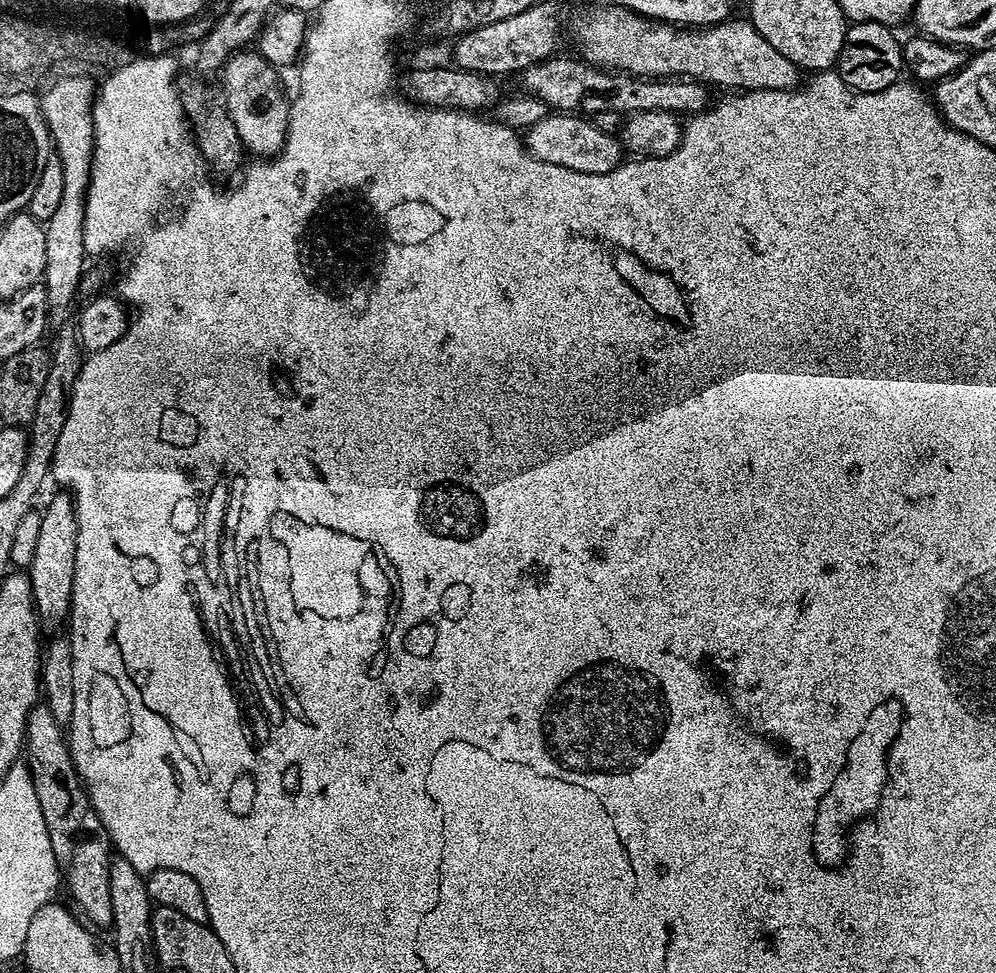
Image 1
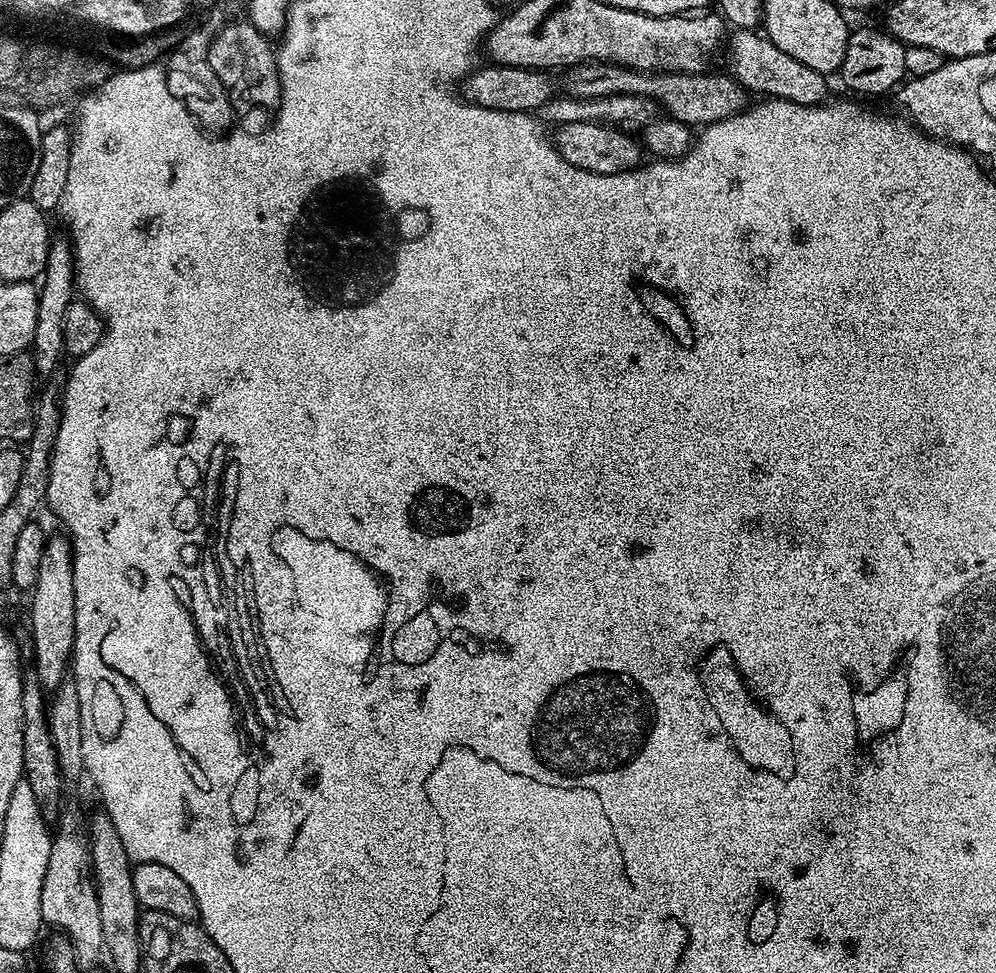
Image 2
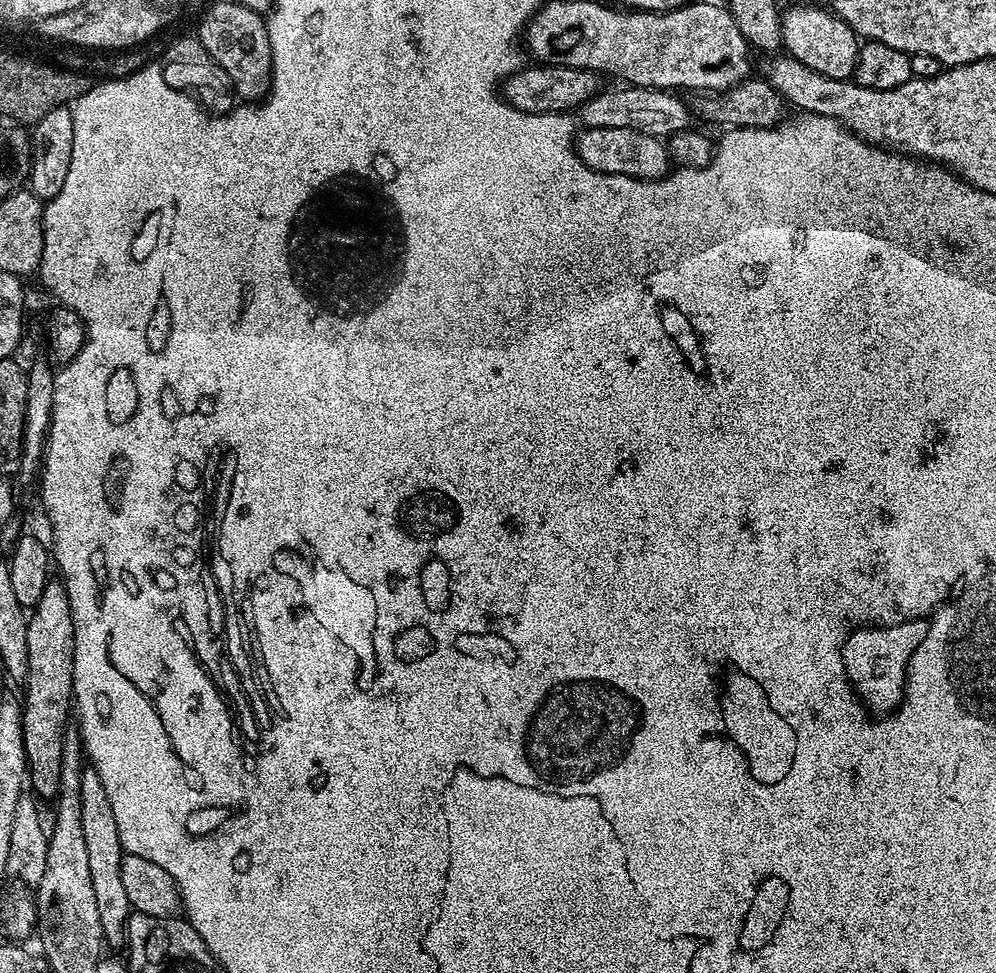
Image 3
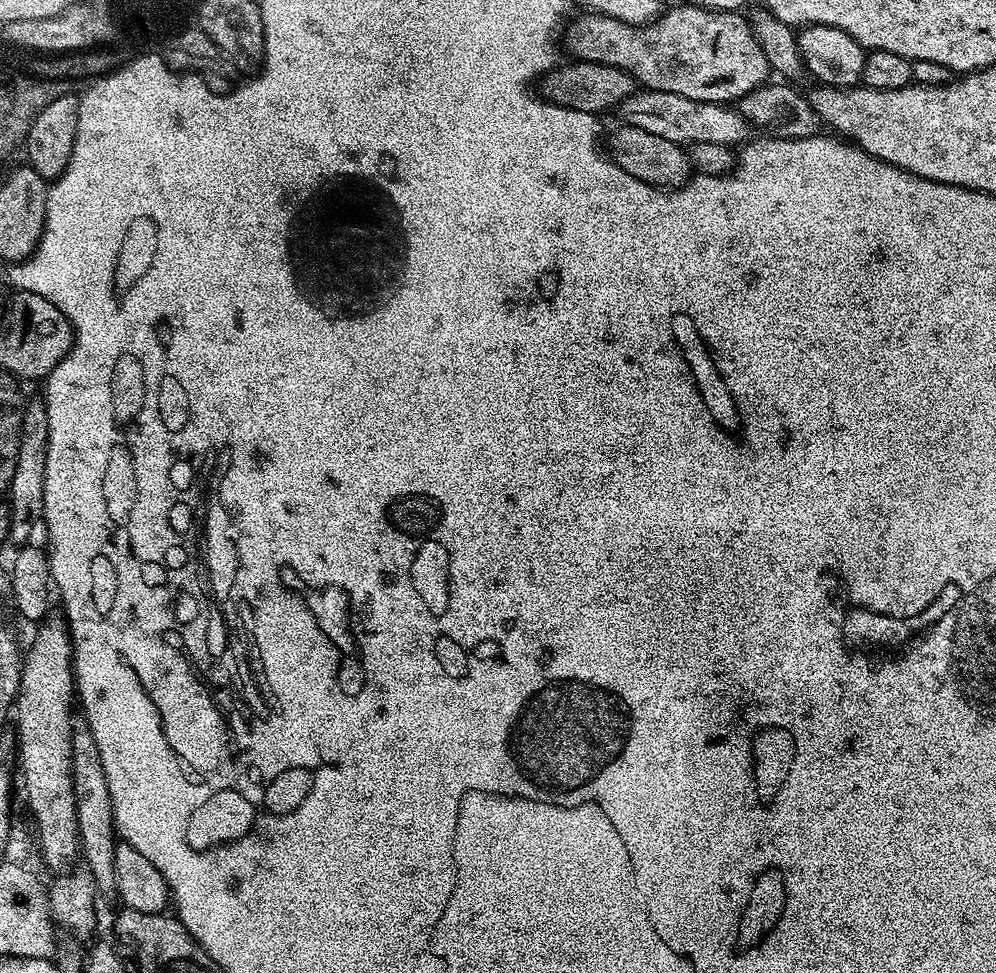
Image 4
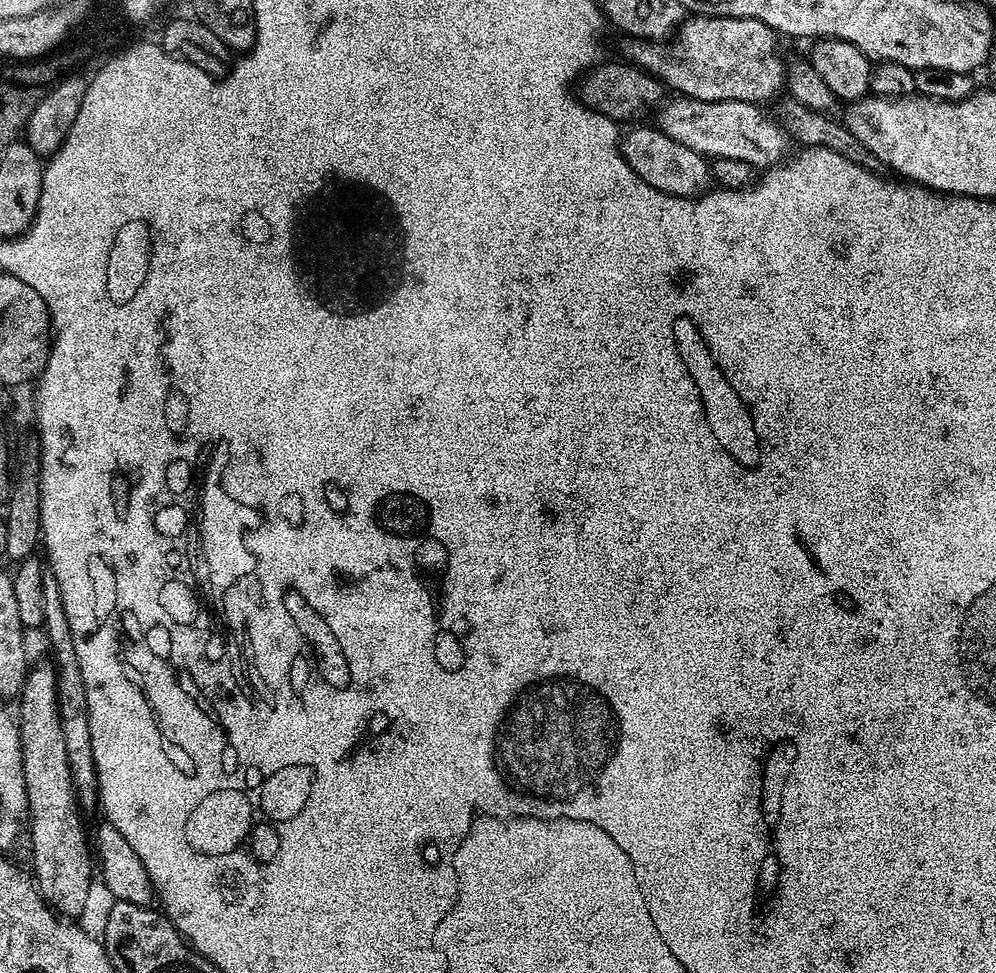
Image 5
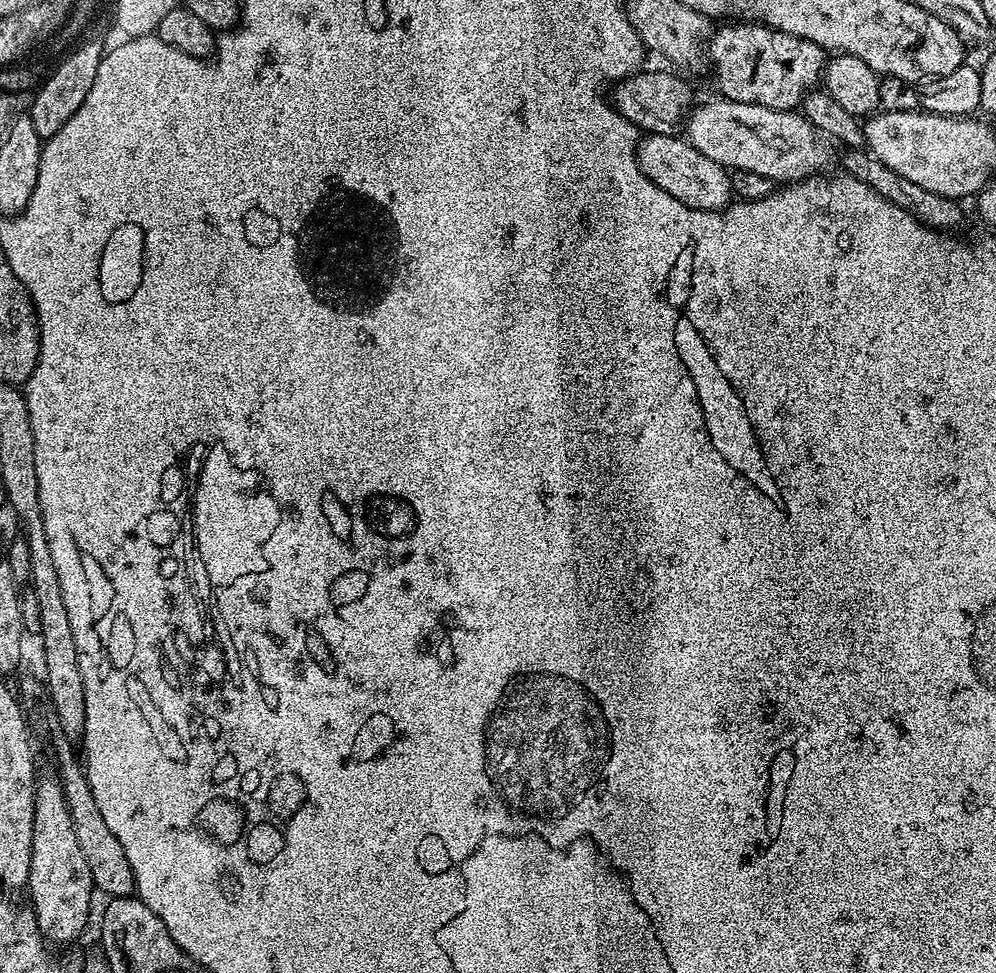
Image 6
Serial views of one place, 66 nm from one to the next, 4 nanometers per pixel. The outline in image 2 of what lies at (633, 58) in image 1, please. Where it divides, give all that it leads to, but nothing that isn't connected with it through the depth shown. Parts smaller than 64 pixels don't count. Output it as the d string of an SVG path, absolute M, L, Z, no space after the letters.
M736 30L727 37L726 52L728 48L728 68L733 80L736 80L749 93L761 92L761 97L771 98L773 100L789 100L790 102L798 102L799 104L822 104L825 103L828 92L828 84L825 73L818 70L810 70L810 66L806 66L803 62L798 62L795 58L790 58L790 54L786 54L782 50L778 50L778 46L774 46L774 42L770 42L768 37L756 30Z

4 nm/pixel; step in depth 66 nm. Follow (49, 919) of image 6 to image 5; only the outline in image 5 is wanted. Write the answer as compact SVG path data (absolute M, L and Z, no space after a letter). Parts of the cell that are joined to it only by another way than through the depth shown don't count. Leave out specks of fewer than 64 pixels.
M33 663L28 669L24 686L18 695L20 712L20 748L23 750L23 766L26 770L26 798L28 799L28 819L26 840L32 843L32 868L41 896L53 912L64 918L80 918L88 904L88 891L94 884L94 854L90 849L90 836L84 833L82 809L76 802L76 791L72 781L70 761L66 758L66 734L62 734L60 721L60 693L56 669L51 663Z

